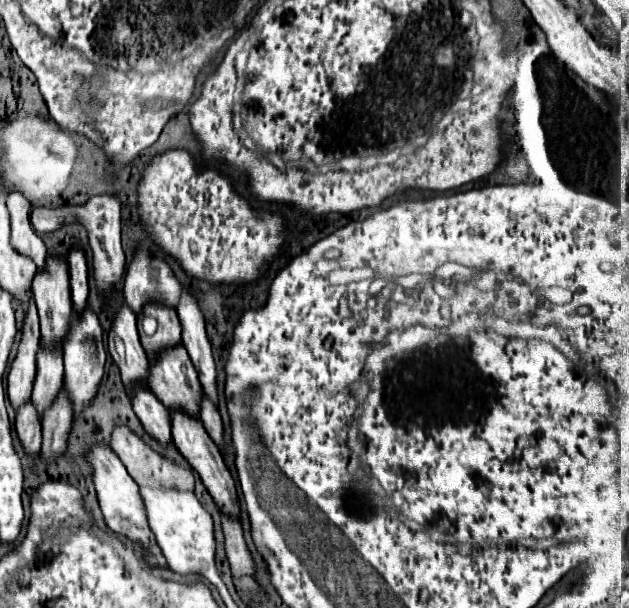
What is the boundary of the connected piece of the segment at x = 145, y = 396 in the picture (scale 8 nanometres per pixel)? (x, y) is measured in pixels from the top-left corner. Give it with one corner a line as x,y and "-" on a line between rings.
138,388
134,392
132,406
144,430
154,440
158,440
162,446
170,446
172,444
172,424
168,424
166,406
148,388

